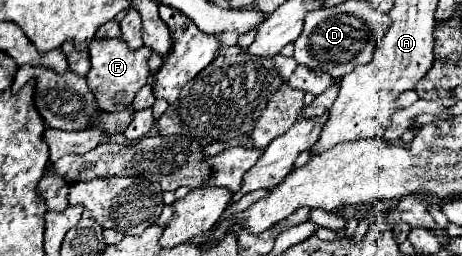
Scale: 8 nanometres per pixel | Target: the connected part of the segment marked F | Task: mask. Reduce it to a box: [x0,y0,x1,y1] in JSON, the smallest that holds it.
[87,39,151,111]

